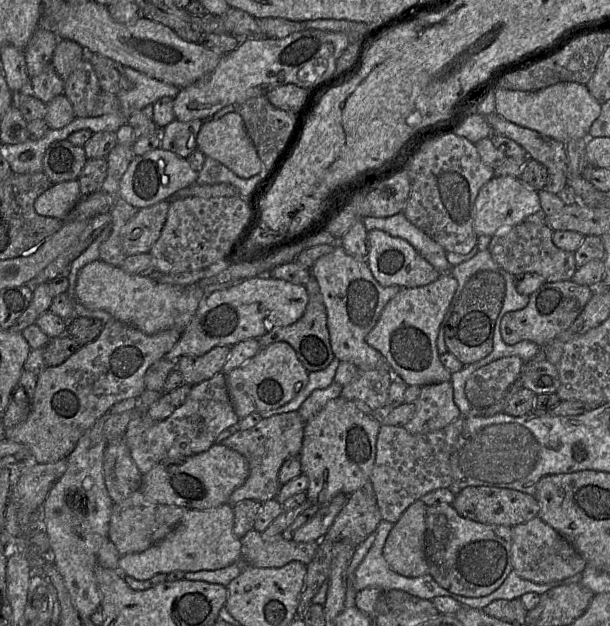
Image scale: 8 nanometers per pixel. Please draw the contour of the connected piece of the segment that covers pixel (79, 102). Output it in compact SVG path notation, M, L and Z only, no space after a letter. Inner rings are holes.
M87 57L82 59L67 75L62 89L77 117L91 116L100 91L96 73Z

